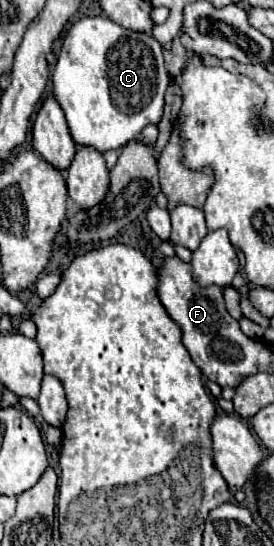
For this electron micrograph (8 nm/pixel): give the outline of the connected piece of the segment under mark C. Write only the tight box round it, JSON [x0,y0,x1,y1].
[53,16,169,152]

